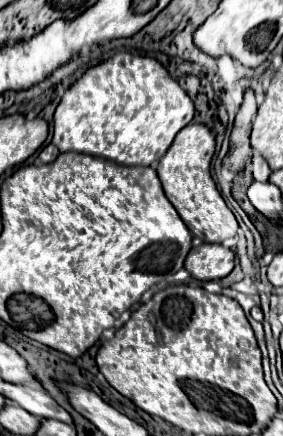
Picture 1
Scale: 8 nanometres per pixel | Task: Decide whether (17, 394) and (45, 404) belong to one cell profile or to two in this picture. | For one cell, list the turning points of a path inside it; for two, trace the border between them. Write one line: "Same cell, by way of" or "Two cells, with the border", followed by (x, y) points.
Same cell, by way of (31, 404)

